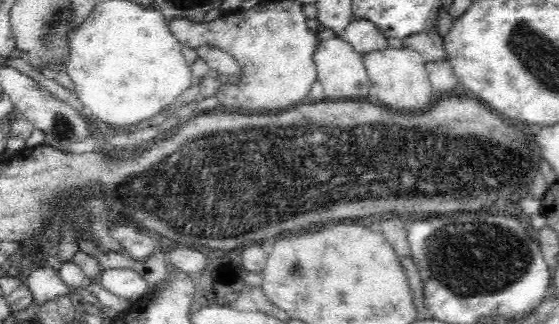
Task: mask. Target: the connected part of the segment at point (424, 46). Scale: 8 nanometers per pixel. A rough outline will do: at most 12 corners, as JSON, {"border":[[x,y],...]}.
{"border":[[436,26],[409,34],[403,46],[425,63],[449,60]]}

